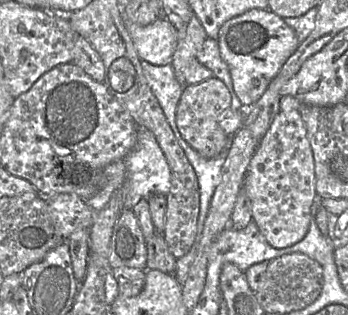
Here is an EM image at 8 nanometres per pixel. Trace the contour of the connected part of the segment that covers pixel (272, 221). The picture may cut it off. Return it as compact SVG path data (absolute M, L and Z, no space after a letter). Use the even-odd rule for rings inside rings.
M298 109L277 114L251 159L243 189L251 201L252 220L268 244L285 248L304 238L317 191L313 150Z

